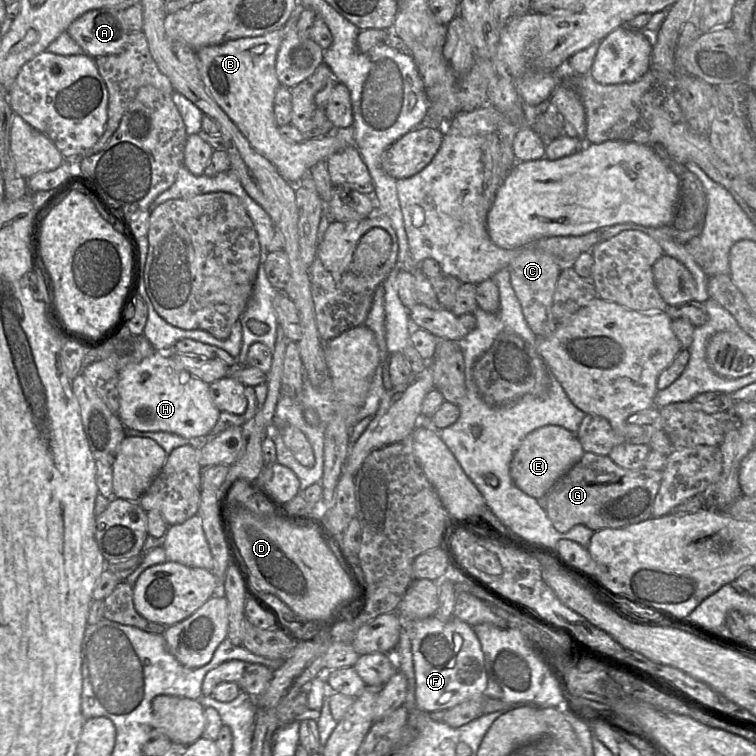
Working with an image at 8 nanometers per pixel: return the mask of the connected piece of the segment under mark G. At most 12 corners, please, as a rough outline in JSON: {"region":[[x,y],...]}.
{"region":[[584,452],[546,494],[555,529],[652,516],[662,470]]}

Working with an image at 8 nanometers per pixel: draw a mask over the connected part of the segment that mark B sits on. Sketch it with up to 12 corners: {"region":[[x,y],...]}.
{"region":[[280,28],[196,51],[209,95],[290,184],[354,143],[279,133]]}

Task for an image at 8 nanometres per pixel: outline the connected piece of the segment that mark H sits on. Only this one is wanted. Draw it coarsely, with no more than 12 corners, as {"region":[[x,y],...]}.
{"region":[[155,352],[119,371],[126,429],[190,440],[221,413],[210,384]]}

